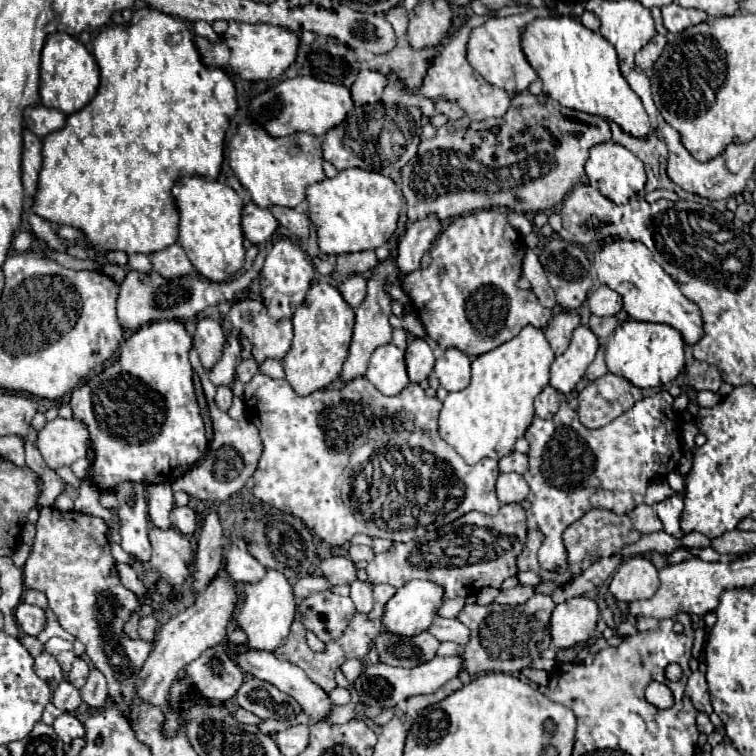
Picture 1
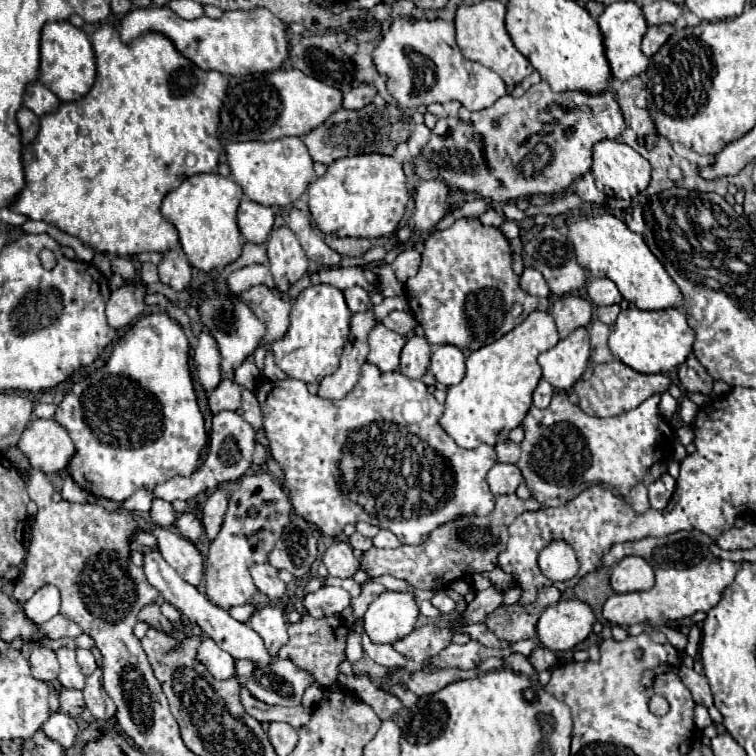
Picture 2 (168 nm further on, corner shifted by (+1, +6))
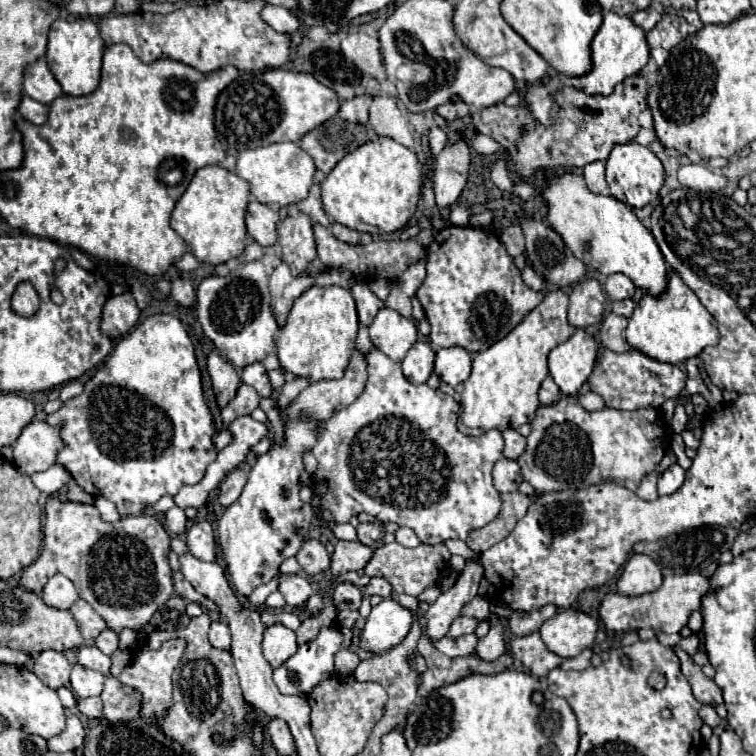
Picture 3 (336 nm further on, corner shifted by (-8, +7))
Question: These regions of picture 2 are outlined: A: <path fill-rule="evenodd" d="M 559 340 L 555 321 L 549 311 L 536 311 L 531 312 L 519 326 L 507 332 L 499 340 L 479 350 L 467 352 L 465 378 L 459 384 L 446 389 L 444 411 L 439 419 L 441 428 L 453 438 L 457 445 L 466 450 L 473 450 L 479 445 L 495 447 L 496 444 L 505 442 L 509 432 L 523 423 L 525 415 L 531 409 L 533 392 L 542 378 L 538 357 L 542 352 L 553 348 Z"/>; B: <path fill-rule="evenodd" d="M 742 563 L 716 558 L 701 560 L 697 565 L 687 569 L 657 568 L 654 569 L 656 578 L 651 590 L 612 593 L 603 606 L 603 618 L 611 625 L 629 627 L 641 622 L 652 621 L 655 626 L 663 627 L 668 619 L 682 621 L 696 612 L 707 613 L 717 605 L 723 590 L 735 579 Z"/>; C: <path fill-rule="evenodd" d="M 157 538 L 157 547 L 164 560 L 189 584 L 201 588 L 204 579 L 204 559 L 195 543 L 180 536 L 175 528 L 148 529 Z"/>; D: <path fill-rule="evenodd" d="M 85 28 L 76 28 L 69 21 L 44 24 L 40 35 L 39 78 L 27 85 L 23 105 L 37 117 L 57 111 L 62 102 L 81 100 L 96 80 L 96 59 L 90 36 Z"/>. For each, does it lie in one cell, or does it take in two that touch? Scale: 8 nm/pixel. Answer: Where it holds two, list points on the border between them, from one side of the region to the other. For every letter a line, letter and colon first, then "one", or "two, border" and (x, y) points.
A: one
B: one
C: one
D: two, border (38, 81), (50, 91), (61, 102)

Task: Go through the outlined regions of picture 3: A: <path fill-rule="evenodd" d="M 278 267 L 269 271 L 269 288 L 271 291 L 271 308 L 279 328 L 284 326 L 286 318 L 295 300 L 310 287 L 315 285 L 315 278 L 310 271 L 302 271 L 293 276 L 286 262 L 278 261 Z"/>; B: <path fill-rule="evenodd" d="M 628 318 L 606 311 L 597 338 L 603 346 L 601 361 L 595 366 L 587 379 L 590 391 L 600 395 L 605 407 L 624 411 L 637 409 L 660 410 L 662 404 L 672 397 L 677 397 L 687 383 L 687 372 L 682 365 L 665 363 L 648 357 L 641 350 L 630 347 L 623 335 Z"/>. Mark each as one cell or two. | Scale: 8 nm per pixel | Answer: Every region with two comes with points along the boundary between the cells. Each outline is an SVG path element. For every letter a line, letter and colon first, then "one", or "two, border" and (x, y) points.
A: one
B: two, border (603, 348), (607, 347), (616, 352), (623, 352), (630, 348)

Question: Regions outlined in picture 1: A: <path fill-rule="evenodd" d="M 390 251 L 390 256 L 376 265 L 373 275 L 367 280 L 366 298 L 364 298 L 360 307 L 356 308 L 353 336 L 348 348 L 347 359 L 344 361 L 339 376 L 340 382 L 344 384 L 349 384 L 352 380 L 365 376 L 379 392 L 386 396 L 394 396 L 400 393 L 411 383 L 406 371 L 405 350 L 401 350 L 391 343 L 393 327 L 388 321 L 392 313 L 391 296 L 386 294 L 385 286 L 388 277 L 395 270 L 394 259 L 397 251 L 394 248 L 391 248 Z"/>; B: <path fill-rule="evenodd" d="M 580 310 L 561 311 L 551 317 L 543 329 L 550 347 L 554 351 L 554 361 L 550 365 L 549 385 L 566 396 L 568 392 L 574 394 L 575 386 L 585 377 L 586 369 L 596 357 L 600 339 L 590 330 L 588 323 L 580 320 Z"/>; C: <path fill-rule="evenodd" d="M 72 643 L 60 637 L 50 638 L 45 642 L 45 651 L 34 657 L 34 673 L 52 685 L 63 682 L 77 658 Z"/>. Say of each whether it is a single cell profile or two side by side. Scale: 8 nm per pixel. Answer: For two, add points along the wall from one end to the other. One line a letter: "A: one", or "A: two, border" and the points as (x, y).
A: two, border (390, 343), (380, 345), (371, 354), (365, 375)
B: two, border (582, 324), (578, 325), (571, 333), (569, 344), (565, 350), (555, 356)
C: two, border (44, 651), (47, 651), (53, 657), (65, 674)

